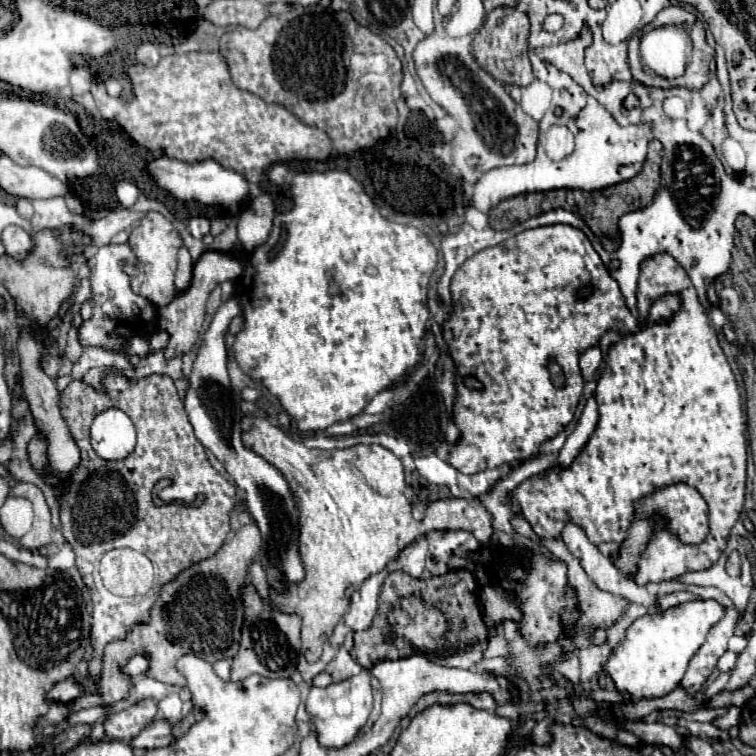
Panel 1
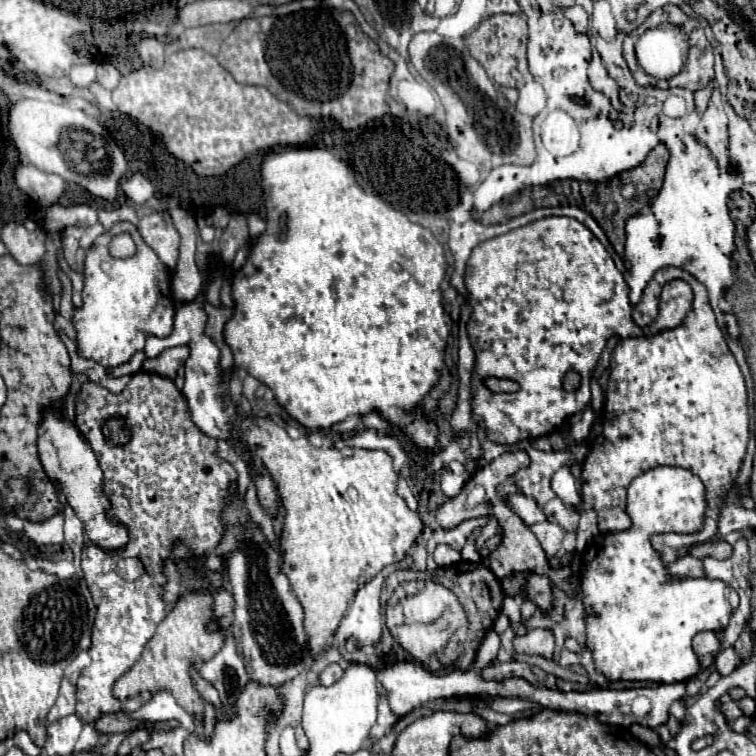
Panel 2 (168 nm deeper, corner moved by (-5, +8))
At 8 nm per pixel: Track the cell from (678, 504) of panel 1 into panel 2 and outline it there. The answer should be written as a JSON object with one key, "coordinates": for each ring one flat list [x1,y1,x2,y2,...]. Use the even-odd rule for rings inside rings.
{"coordinates":[[652,468,634,478,628,486,628,516,632,518,632,526,628,530,616,534,598,534,582,552,582,564,586,564,586,572,582,574,582,596,584,604,592,610,592,616,586,620,586,646,592,650,596,670,608,680,658,684,686,682,698,674,698,660,690,640,702,630,726,628,732,612,738,606,738,594,722,580,672,580,666,572,666,564,652,548,650,538,664,532,694,534,702,530,702,518,706,516,706,486,686,468]]}

